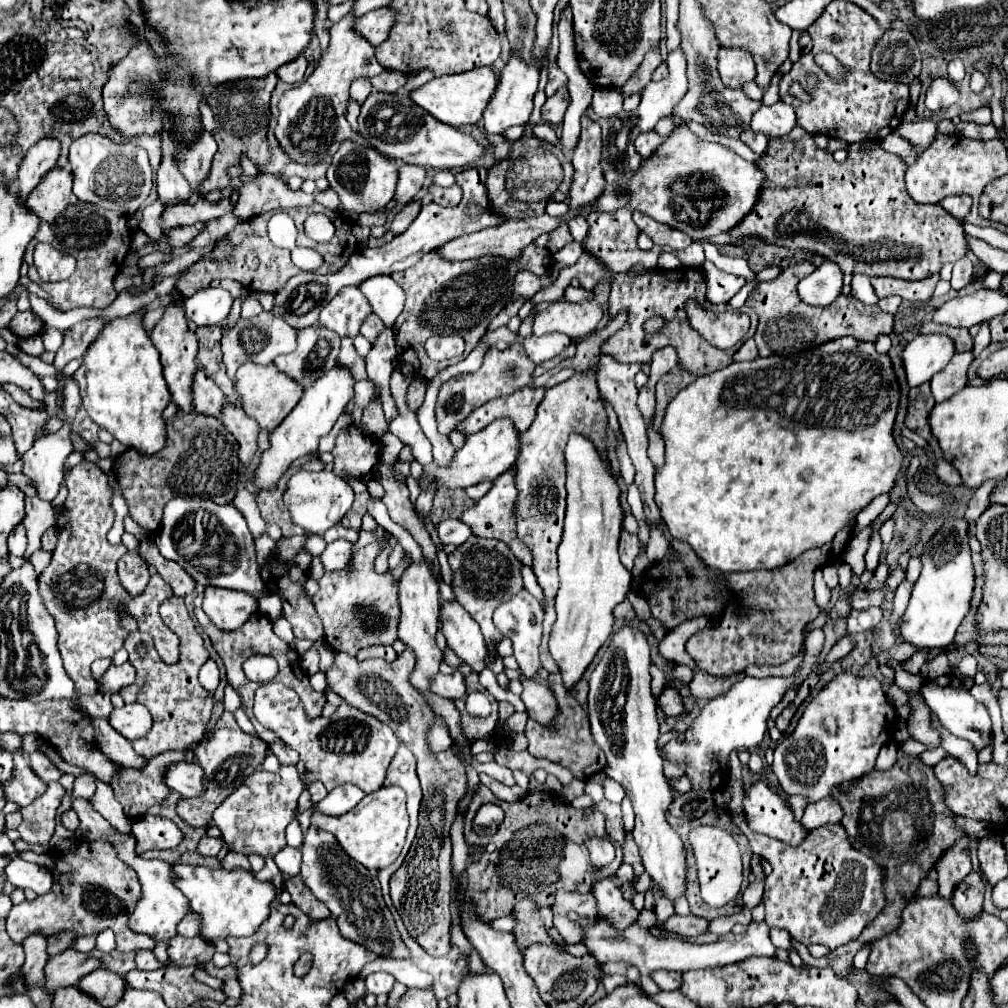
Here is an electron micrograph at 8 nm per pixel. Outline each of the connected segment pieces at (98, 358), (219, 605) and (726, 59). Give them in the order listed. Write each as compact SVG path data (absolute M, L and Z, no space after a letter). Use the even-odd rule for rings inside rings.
M139 310L125 318L111 320L99 334L99 340L95 340L83 356L85 362L75 372L75 378L81 384L83 406L91 420L109 430L113 438L127 448L153 456L163 450L167 442L163 410L167 408L171 394L161 372L159 352L143 330L141 318L143 312Z
M207 586L203 598L203 610L217 624L217 628L235 630L243 626L245 620L257 610L257 604L255 596L247 592Z
M719 48L719 74L723 84L739 90L743 82L751 82L755 78L755 62L749 50L741 48Z

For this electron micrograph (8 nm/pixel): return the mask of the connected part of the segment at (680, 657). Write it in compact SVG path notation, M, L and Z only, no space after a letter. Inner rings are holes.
M693 618L693 620L687 620L683 622L681 626L677 626L673 632L669 632L657 646L659 650L659 656L665 658L665 660L673 660L677 664L685 664L695 672L698 668L693 662L693 658L685 652L685 642L695 634L699 632L701 628L705 628L709 624L707 618Z

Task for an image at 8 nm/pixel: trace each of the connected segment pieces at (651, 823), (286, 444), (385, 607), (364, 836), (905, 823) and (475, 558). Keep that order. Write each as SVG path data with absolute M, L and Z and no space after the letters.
M625 626L619 632L615 632L613 640L607 644L607 652L603 654L601 662L595 666L595 672L591 674L591 680L589 680L589 720L591 720L593 738L607 756L605 772L627 790L627 796L633 802L633 810L635 810L633 836L635 836L635 844L639 848L645 872L651 876L651 884L659 888L665 898L675 902L687 892L689 866L687 866L687 850L683 846L681 836L665 820L665 812L671 804L671 792L669 792L669 780L663 776L663 760L657 750L659 724L657 724L657 712L655 712L657 700L651 694L650 666L650 648L641 630L633 630L631 626Z
M339 364L331 372L327 372L327 376L321 376L319 380L315 380L315 384L311 388L307 388L307 392L303 394L299 404L291 410L291 414L269 434L271 448L261 452L261 460L259 460L259 464L255 468L255 476L253 476L253 484L257 490L275 490L277 480L289 470L289 466L295 460L305 458L313 450L317 450L321 436L331 432L335 420L339 418L339 414L345 410L345 406L353 398L353 384L355 384L355 380L353 380L349 368Z
M367 544L361 548L351 566L339 572L327 572L319 582L319 592L311 598L317 616L323 622L325 642L335 652L345 652L355 656L359 648L373 646L373 644L393 644L397 638L397 624L399 624L399 588L393 584L391 574L377 574L373 570L375 556L385 546L381 544Z
M383 786L377 792L367 794L357 808L341 816L327 816L323 812L311 814L311 824L319 830L335 834L341 848L359 864L369 870L381 870L393 864L405 844L409 816L405 812L405 792L399 786Z
M903 750L897 752L897 762L889 770L871 770L851 788L851 792L841 794L835 790L833 796L845 812L841 826L845 828L851 846L855 848L855 840L851 840L851 836L857 836L857 840L861 836L865 842L865 850L861 852L867 854L879 868L883 868L883 894L887 898L887 906L857 940L825 958L813 958L809 950L803 948L803 944L793 942L793 946L805 964L815 968L829 966L839 978L845 978L853 966L853 956L865 944L873 944L875 940L899 928L901 912L915 898L921 880L929 876L943 852L953 848L959 836L963 838L965 832L955 822L957 814L945 804L945 788L937 780L933 766L925 766L919 756L905 754Z
M471 536L465 544L461 544L451 556L449 564L455 572L453 592L457 602L471 614L473 620L479 622L481 632L485 636L485 642L499 642L501 632L493 626L493 610L503 602L515 596L519 588L523 588L523 578L519 572L519 560L513 556L513 552L507 548L507 544L499 540L487 540L487 538L475 538Z

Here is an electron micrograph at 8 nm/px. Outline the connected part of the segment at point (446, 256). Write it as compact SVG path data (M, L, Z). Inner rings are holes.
M573 208L561 216L561 218L551 218L547 214L539 216L539 218L531 218L531 220L505 220L497 226L491 226L491 228L483 228L479 232L473 232L473 234L465 234L465 236L459 236L455 240L449 240L447 244L439 246L437 250L437 256L441 260L451 260L451 262L461 262L461 260L469 260L469 258L481 258L485 254L493 254L493 256L501 256L505 260L515 260L515 256L519 256L519 252L531 244L539 234L543 232L551 232L555 230L559 224L565 224L567 222L567 216L575 216L579 212L575 212Z

